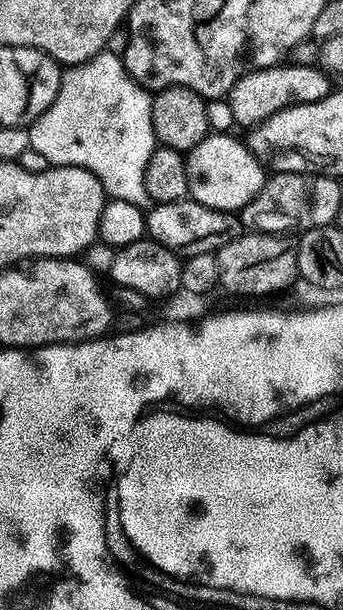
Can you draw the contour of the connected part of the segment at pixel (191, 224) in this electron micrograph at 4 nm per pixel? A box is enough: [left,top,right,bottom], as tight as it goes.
[146,199,242,258]

